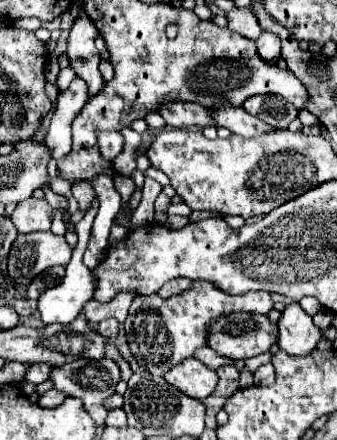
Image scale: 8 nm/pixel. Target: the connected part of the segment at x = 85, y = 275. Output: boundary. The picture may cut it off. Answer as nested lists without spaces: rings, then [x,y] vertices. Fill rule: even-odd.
[[[75,245],[63,283],[41,293],[37,301],[37,309],[45,325],[49,323],[69,325],[83,311],[85,303],[95,299],[97,277],[81,261],[83,253],[85,253],[85,245]]]

